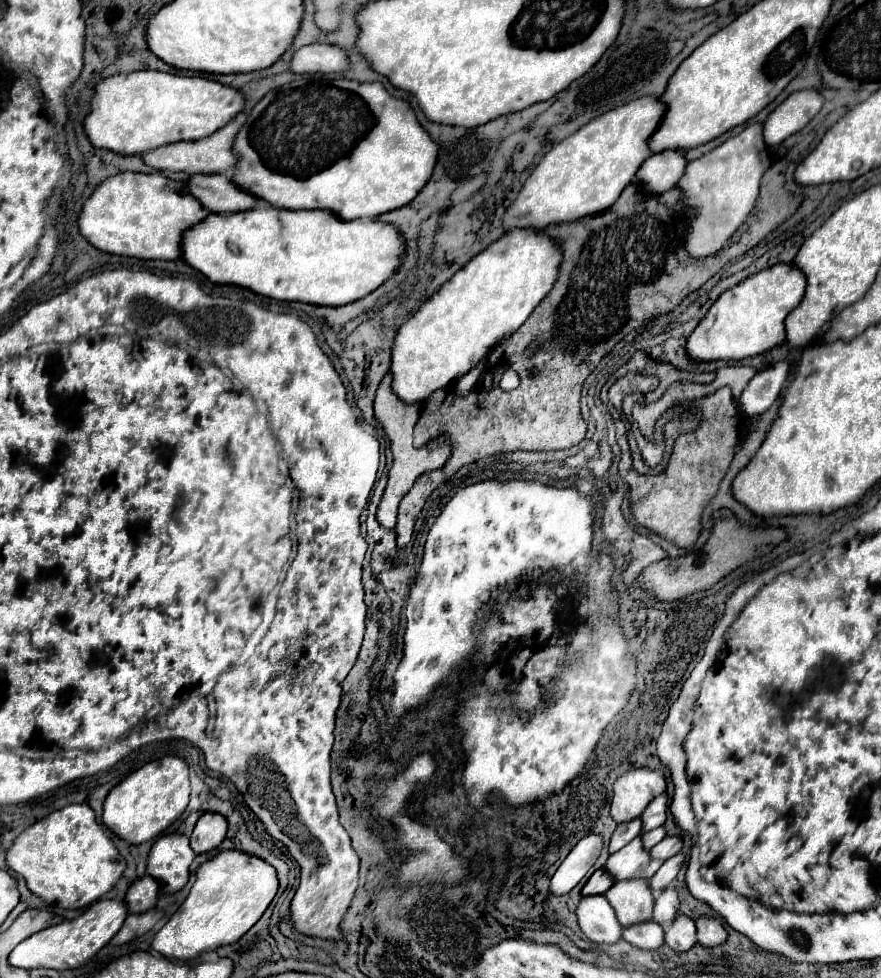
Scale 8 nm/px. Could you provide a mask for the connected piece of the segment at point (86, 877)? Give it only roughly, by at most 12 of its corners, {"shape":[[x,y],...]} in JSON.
{"shape":[[88,804],[28,826],[6,854],[30,892],[86,908],[126,870]]}

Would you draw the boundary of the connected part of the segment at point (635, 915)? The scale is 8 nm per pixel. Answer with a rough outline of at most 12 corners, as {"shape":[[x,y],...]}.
{"shape":[[646,878],[616,882],[608,898],[622,926],[652,920]]}

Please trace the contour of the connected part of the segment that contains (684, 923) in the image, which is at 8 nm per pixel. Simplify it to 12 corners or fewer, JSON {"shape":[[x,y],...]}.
{"shape":[[678,914],[664,930],[664,942],[676,952],[696,944],[694,920]]}

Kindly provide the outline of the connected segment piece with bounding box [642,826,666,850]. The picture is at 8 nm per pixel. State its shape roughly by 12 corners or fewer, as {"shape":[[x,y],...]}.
{"shape":[[664,826],[642,834],[644,848],[650,850],[666,836]]}

